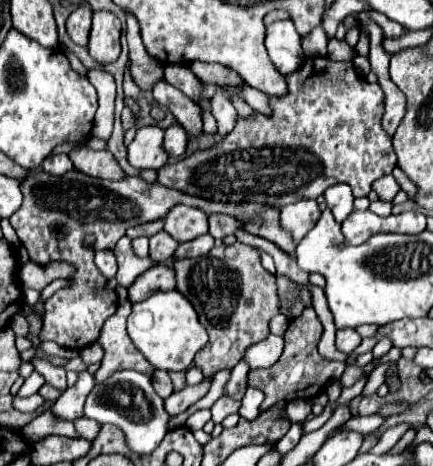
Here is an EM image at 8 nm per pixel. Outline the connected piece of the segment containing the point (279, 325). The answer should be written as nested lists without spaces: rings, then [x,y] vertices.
[[[278,314],[272,318],[269,327],[272,334],[283,336],[288,328],[288,319],[283,314]]]

